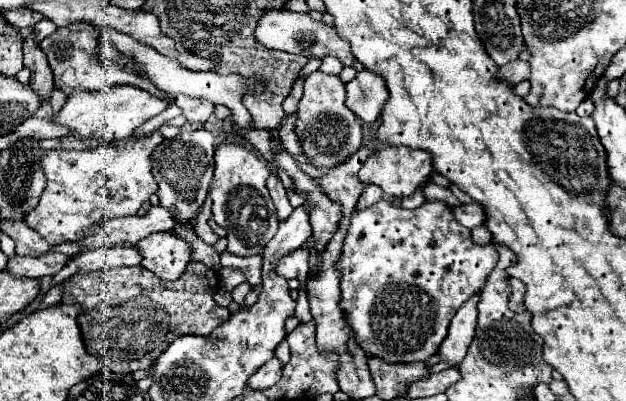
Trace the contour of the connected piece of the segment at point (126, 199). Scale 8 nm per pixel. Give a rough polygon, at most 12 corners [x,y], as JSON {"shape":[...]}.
{"shape":[[164,136],[48,150],[26,224],[48,244],[134,216]]}

